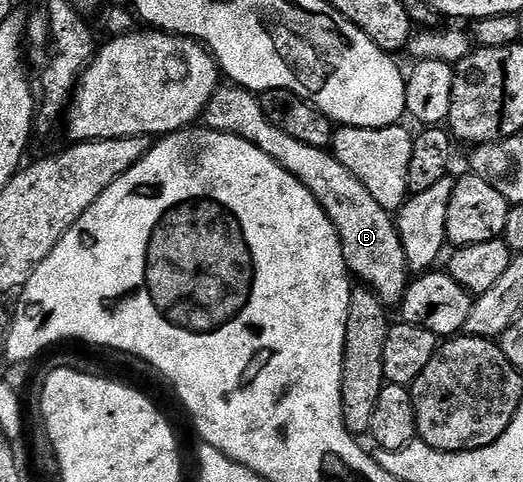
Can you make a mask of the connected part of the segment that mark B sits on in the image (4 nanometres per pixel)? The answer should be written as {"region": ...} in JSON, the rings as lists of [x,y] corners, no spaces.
{"region":[[[236,86],[218,87],[205,108],[204,127],[216,132],[230,132],[251,146],[259,146],[267,158],[279,162],[283,170],[290,172],[323,206],[327,218],[335,226],[339,234],[339,242],[343,246],[343,258],[349,267],[350,277],[357,276],[364,287],[370,288],[387,306],[400,305],[403,294],[409,288],[411,273],[407,266],[407,256],[403,254],[403,244],[397,233],[394,217],[367,191],[367,186],[339,162],[329,148],[307,146],[307,142],[299,142],[299,138],[291,138],[287,130],[279,130],[270,122],[269,115],[263,110],[260,99],[246,88]]]}

